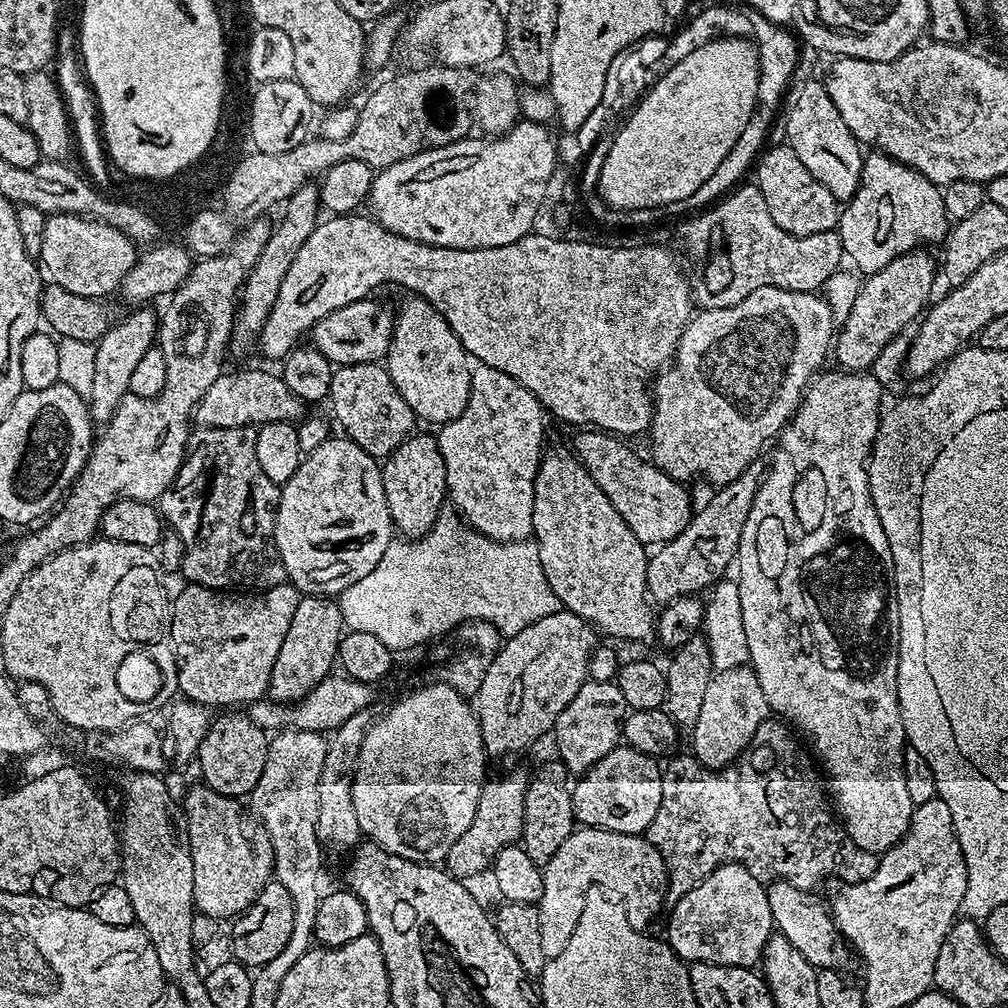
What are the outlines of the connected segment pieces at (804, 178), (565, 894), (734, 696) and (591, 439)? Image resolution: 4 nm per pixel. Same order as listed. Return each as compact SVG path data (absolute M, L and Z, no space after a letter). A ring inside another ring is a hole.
M780 142L777 148L770 148L754 165L754 183L762 190L762 198L766 198L766 210L770 210L770 218L774 218L774 222L778 222L786 234L795 236L833 231L841 214L834 194L830 194L830 190L826 190L826 186L822 186L822 182L818 182L818 178L814 178L806 166L802 166L798 154L794 154L787 143Z
M577 827L558 846L558 854L550 858L548 863L543 865L544 885L542 886L542 898L539 902L540 913L538 923L542 929L542 951L546 953L546 958L553 960L562 954L566 942L570 942L570 934L574 934L574 926L578 926L578 918L582 918L582 906L584 897L588 895L589 888L593 886L603 886L609 890L620 890L616 888L633 888L636 893L632 896L632 901L627 901L626 907L630 926L641 930L647 929L647 924L660 912L660 907L665 907L668 895L668 871L664 865L664 859L660 851L652 845L643 835L631 836L630 834L618 834L605 828Z
M751 666L716 672L706 686L706 695L702 697L698 722L690 729L691 755L706 768L726 768L752 743L758 726L762 726L769 716L766 694L762 694L762 682L758 682Z
M580 430L570 445L571 451L596 485L610 498L614 510L630 526L630 530L646 546L663 546L682 534L692 520L694 507L683 483L671 480L651 462L639 460L623 439L599 430ZM656 544L656 545L652 545Z

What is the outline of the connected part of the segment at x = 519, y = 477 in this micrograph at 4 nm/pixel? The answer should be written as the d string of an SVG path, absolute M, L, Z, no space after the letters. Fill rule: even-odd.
M477 363L475 367L471 369L471 374L470 394L466 398L466 410L462 410L462 414L458 414L458 418L454 418L448 424L443 425L436 436L436 445L440 447L442 462L446 466L446 482L448 483L447 499L450 501L451 507L455 508L457 513L462 517L464 523L467 524L469 528L474 529L475 532L489 536L491 540L527 540L532 536L534 482L536 481L536 469L539 467L542 455L540 442L544 438L544 420L546 421L544 407L540 405L534 393L526 390L526 386L522 386L517 380L510 378L510 374L502 374L502 370L494 370L494 366Z

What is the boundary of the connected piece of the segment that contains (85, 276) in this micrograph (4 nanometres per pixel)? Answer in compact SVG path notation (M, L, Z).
M58 212L44 221L39 263L47 279L62 286L62 290L70 290L70 294L108 298L104 296L119 289L120 283L136 264L137 257L138 248L132 239L101 220Z

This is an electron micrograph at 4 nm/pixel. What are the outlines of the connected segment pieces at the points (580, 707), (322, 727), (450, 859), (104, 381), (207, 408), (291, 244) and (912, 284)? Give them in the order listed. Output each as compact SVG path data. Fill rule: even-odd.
M588 679L584 682L577 694L574 694L574 698L567 703L566 709L559 714L552 731L557 750L555 753L567 766L569 773L586 772L617 747L627 712L624 696L613 681L602 683Z
M343 674L327 676L306 698L296 701L295 704L276 704L270 699L256 701L247 709L246 715L255 722L259 728L275 734L281 730L306 730L307 732L318 732L331 734L346 722L346 718L354 718L354 714L365 711L372 700L373 685L363 684L352 680Z
M508 772L497 780L489 779L478 798L478 810L474 814L474 822L466 826L466 834L450 846L446 857L447 871L458 880L467 881L468 876L476 876L479 872L487 873L492 866L492 859L506 846L517 843L524 825L524 799L528 776L520 772Z
M140 306L132 310L125 320L117 319L109 328L108 333L95 341L96 353L94 354L94 386L90 390L90 399L87 401L88 411L92 418L93 425L103 426L110 422L114 410L118 410L120 400L129 393L130 374L138 367L142 354L154 347L158 340L158 316L150 310L151 307Z
M225 371L213 384L208 386L206 394L196 403L194 420L200 428L246 428L286 420L299 421L306 412L304 401L298 399L286 386L283 375L272 372L231 372Z
M315 183L303 184L289 200L282 205L284 217L280 225L275 225L271 238L266 242L258 262L254 262L252 273L244 281L244 287L240 289L238 307L236 309L236 321L232 327L232 339L230 341L231 355L244 356L251 348L255 349L258 337L270 310L274 306L274 298L278 298L278 286L282 286L282 278L286 278L286 270L290 270L290 262L298 254L298 250L310 238L310 234L316 228L318 217L322 212L320 203L320 190Z
M917 250L894 258L894 262L882 266L882 270L871 273L861 283L856 291L854 306L850 306L850 314L839 325L836 344L834 340L834 360L836 356L841 369L850 372L871 369L886 345L929 307L928 295L936 284L936 276L938 280L938 260L928 252L931 251Z

